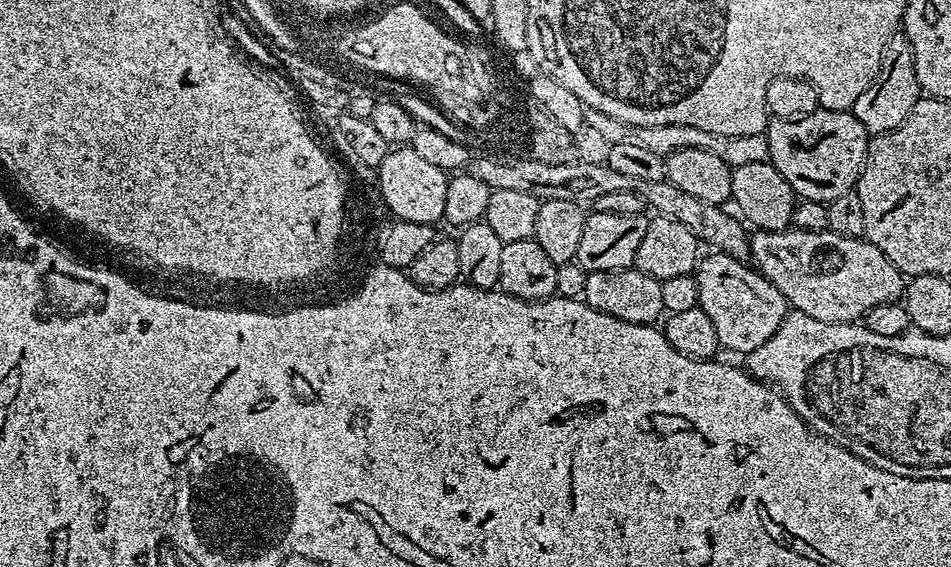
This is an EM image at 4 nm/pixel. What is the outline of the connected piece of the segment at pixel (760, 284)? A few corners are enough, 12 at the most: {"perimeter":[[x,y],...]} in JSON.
{"perimeter":[[715,250],[694,269],[721,349],[747,354],[782,326],[786,297]]}

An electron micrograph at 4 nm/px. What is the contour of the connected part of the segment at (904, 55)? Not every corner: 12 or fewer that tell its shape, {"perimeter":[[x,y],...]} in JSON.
{"perimeter":[[903,34],[882,50],[850,111],[869,134],[892,132],[922,89]]}

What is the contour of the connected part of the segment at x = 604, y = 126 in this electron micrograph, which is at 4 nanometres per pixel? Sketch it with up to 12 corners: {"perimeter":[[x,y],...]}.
{"perimeter":[[593,108],[587,131],[605,145],[653,154],[710,150],[731,168],[768,160],[764,132],[727,136],[698,126],[634,126]]}

